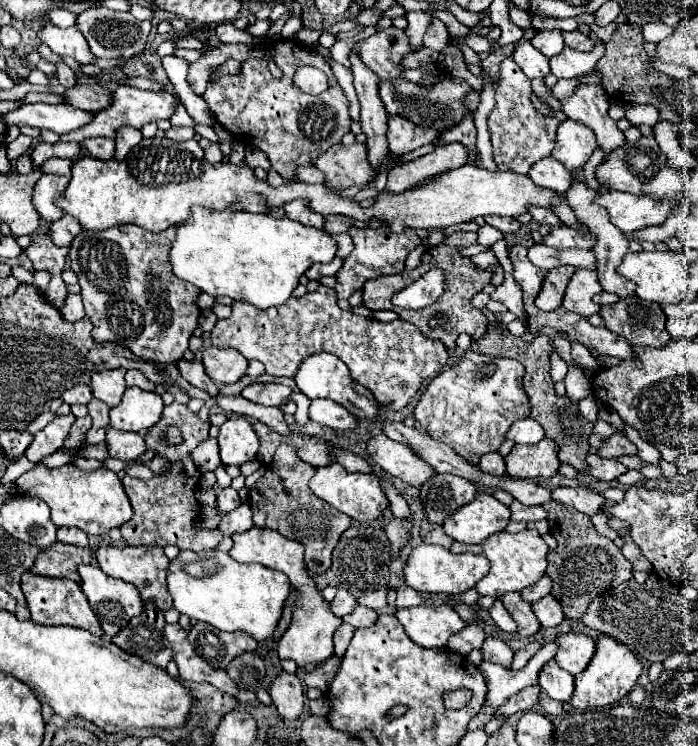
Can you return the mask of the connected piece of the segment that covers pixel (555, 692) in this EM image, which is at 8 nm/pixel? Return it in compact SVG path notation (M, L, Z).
M549 660L541 674L539 674L539 686L541 690L553 698L553 700L559 700L559 702L569 702L571 700L571 694L575 690L575 684L573 684L573 676L569 672L563 672L555 660Z

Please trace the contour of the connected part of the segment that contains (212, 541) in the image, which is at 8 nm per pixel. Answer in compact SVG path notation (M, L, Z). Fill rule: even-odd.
M173 402L171 406L165 406L161 420L147 430L147 434L145 434L147 450L153 450L157 456L165 458L171 466L163 474L155 474L149 480L139 480L133 476L125 476L121 480L125 492L131 500L131 506L133 506L133 516L131 516L131 520L127 520L121 526L121 534L131 546L169 546L169 544L175 544L181 550L199 552L199 550L213 550L221 542L223 534L217 528L215 528L215 534L209 530L197 530L195 522L193 522L193 520L201 518L201 506L195 498L195 490L199 486L201 472L197 470L197 466L191 458L191 452L207 436L209 436L209 422L201 420L195 412L191 412L187 406L177 404L177 402ZM167 424L177 424L181 428L183 444L169 448L167 444L163 444L159 440L159 434L163 428L167 428Z

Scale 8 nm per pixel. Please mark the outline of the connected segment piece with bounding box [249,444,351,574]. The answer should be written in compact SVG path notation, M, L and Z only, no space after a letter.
M281 444L273 456L273 462L267 466L263 478L257 480L257 484L249 492L249 506L253 510L253 522L261 528L273 528L281 532L283 536L291 540L301 540L305 546L305 564L311 574L323 574L331 566L331 552L339 542L339 536L349 528L351 520L349 516L343 516L341 512L335 512L335 508L327 508L309 488L309 480L315 474L315 468L307 462L303 462L297 456L297 448L293 444Z

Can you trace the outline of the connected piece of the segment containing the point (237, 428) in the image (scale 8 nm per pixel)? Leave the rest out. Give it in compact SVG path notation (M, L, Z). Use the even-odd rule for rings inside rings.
M231 416L227 418L219 428L219 448L221 448L221 460L223 464L237 464L241 466L247 460L253 460L257 456L259 440L253 430L253 426L243 416Z

